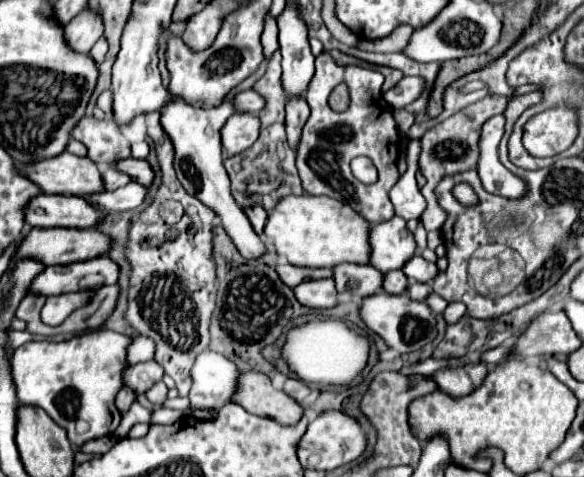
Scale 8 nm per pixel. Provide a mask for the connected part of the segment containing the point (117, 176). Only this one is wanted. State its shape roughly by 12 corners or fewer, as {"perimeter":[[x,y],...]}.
{"perimeter":[[115,169],[103,173],[109,191],[133,181],[127,173]]}

